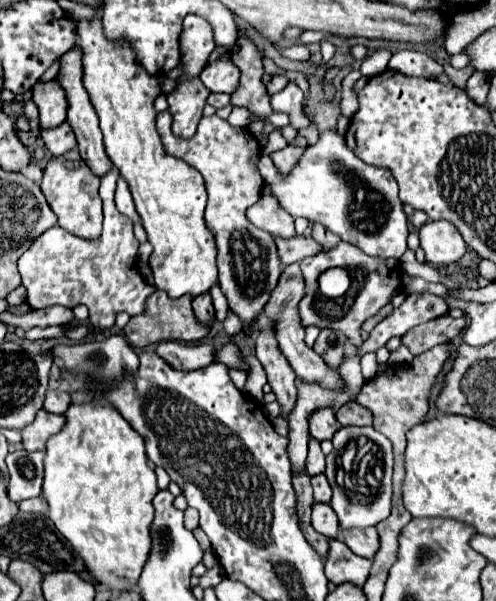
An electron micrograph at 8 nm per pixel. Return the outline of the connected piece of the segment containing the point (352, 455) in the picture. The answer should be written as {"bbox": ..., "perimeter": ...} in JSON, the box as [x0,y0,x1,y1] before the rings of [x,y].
{"bbox":[326,426,392,530],"perimeter":[[[372,426],[340,428],[336,436],[332,438],[332,444],[334,444],[332,452],[326,456],[326,478],[332,488],[330,506],[338,514],[340,528],[348,530],[348,528],[376,526],[380,520],[388,518],[390,508],[392,508],[392,444]]]}

